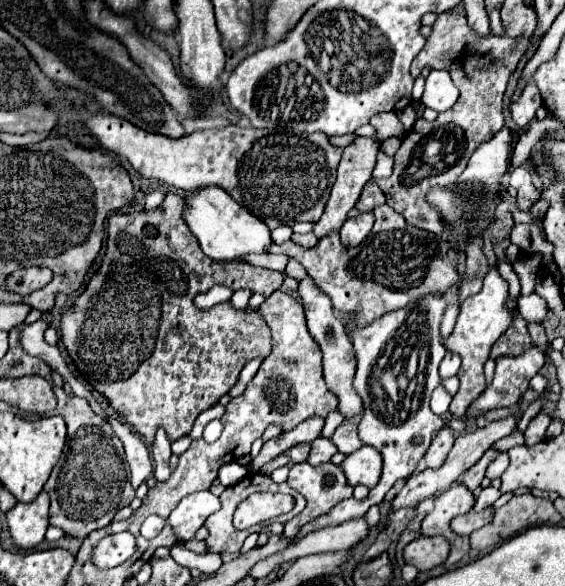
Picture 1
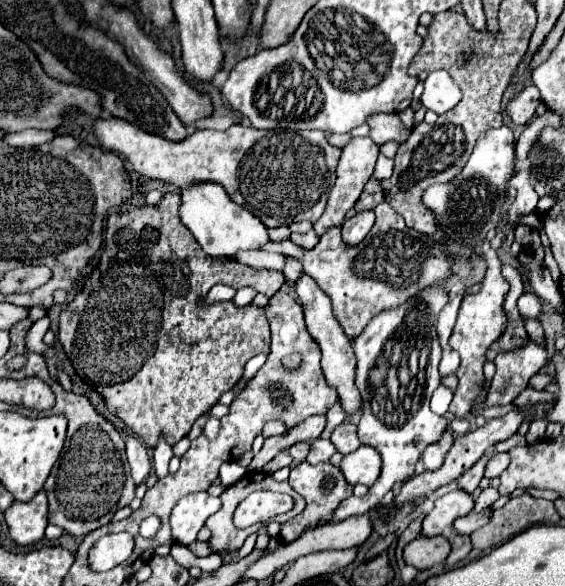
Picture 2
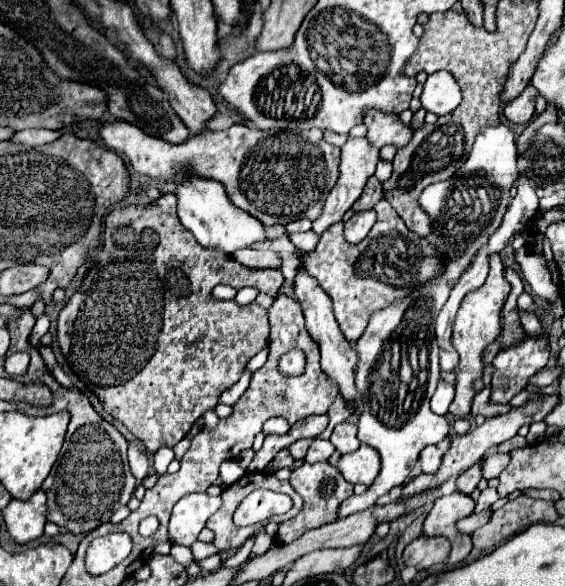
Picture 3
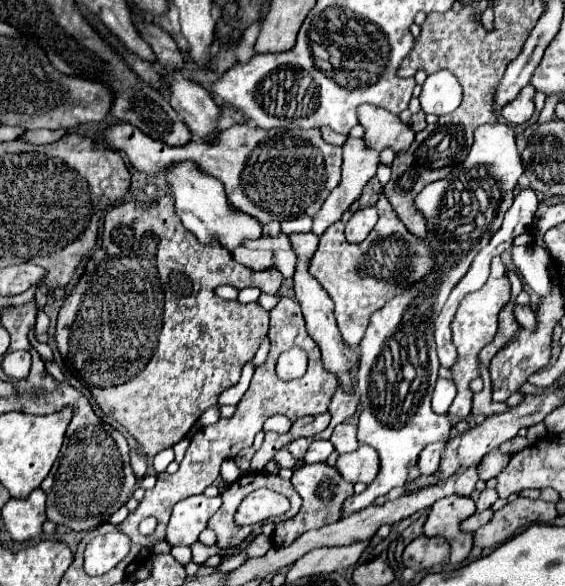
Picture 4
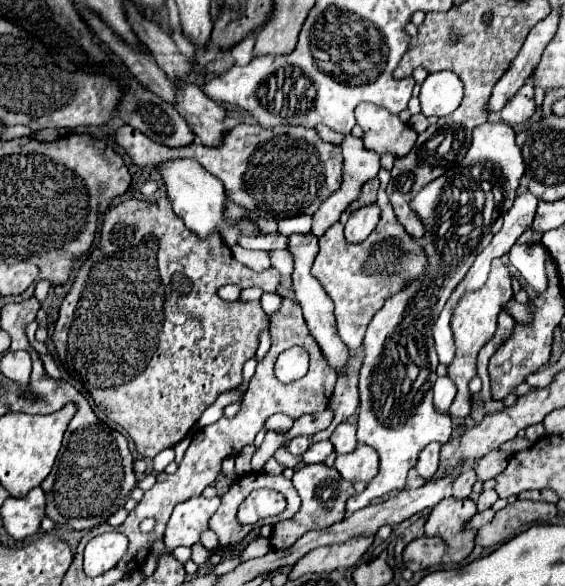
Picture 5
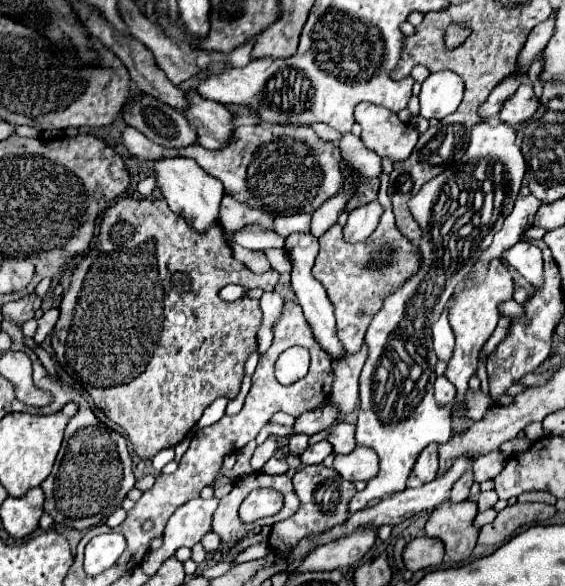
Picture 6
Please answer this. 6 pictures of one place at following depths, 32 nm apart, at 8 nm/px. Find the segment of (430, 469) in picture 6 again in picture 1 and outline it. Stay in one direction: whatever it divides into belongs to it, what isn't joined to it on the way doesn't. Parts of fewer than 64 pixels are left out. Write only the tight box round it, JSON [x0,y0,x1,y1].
[424,426,454,468]

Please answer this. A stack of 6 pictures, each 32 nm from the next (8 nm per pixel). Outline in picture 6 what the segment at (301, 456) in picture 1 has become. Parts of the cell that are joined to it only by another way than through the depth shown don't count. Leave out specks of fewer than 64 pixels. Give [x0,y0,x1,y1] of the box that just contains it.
[288,434,308,454]

